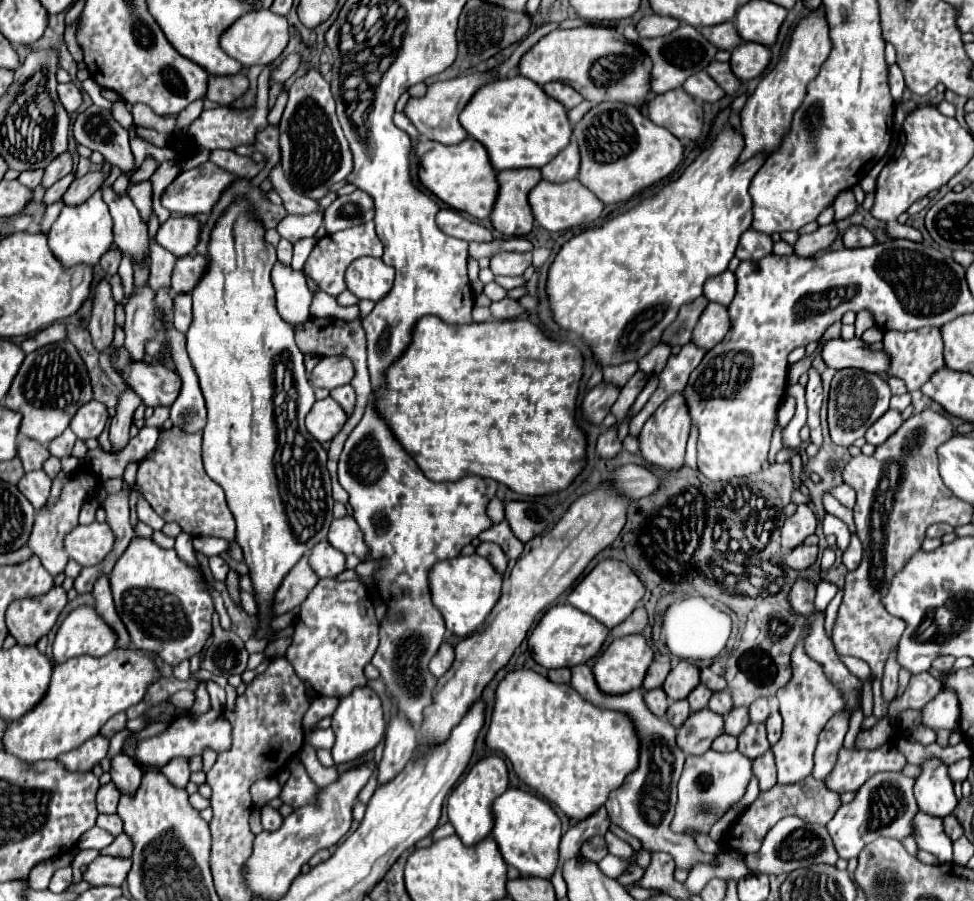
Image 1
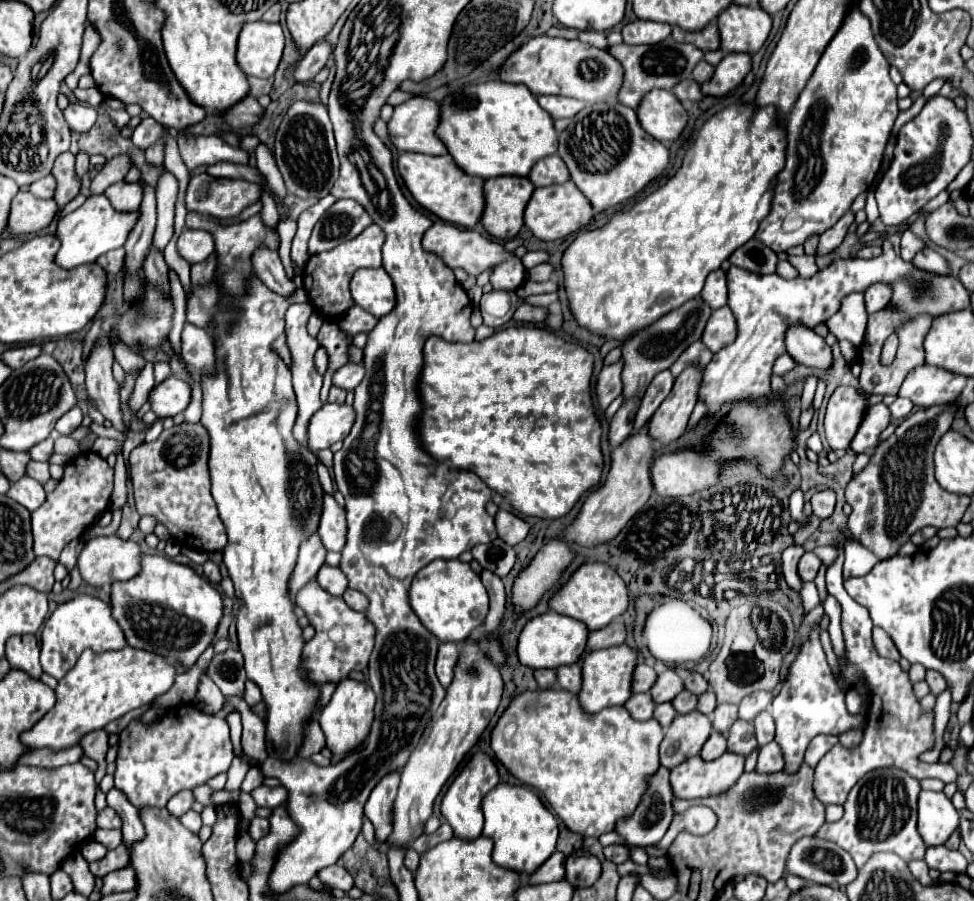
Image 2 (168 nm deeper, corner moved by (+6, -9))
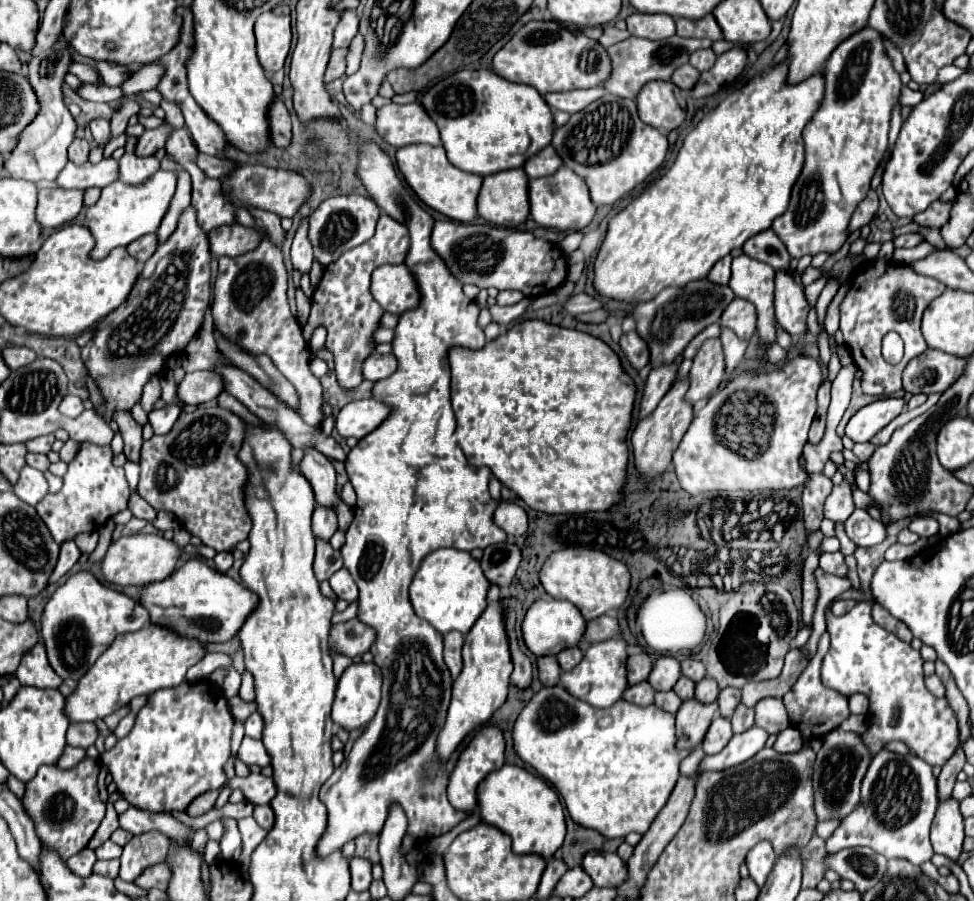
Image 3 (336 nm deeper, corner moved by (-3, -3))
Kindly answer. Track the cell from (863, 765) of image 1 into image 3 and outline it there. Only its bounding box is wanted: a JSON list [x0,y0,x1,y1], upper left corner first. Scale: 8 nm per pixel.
[822,600,958,766]

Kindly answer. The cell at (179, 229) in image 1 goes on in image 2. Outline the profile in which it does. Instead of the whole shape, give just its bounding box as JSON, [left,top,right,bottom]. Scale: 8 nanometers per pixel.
[179,230,215,264]

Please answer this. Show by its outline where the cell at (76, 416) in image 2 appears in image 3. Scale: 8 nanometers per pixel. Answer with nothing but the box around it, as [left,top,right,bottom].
[60,394,84,418]

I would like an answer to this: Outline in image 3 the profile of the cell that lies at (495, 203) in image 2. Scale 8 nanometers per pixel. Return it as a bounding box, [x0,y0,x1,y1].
[478,168,530,228]

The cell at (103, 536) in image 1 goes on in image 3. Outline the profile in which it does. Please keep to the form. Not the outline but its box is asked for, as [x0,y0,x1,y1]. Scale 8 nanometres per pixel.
[102,534,180,586]

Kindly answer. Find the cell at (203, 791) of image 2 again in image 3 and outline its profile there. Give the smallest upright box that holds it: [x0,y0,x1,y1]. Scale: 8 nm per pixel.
[232,774,276,804]

